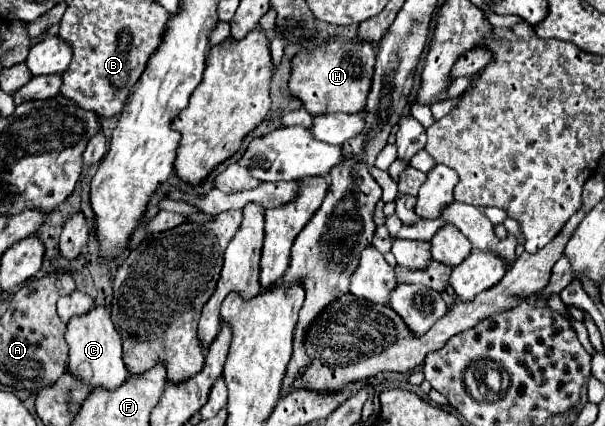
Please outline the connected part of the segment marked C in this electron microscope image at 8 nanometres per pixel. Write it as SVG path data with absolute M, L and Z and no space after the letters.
M93 307L83 317L73 317L67 323L65 341L69 345L69 359L67 369L77 375L81 381L91 385L91 389L105 387L105 389L117 389L127 377L127 369L121 359L121 337L113 327L111 321L111 309L107 307Z

